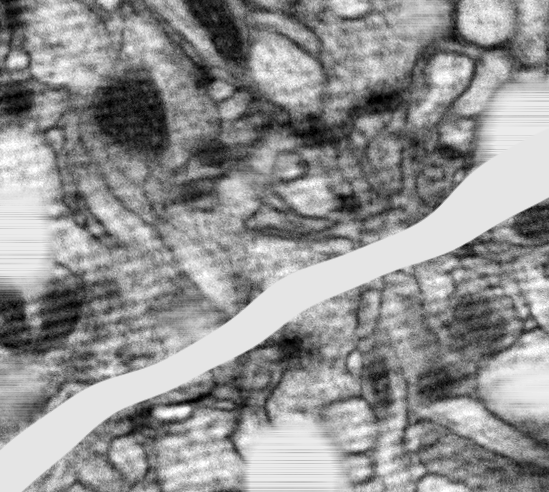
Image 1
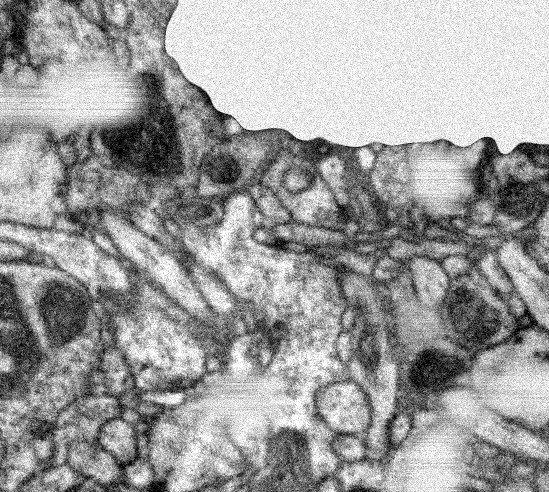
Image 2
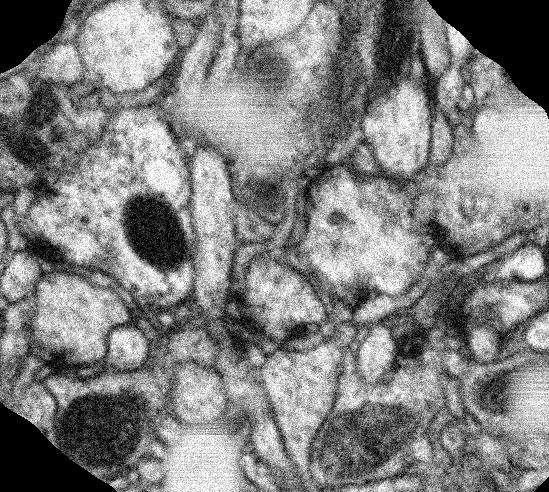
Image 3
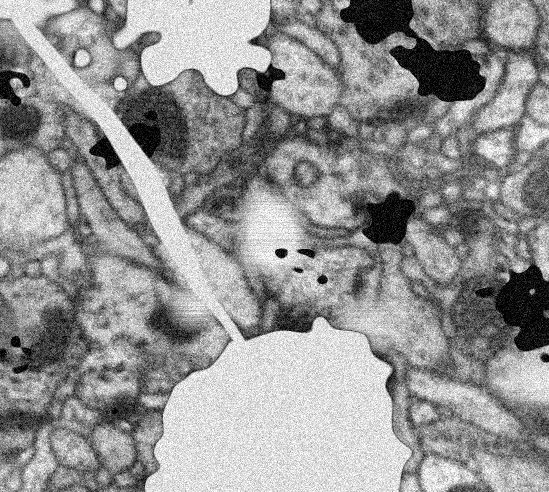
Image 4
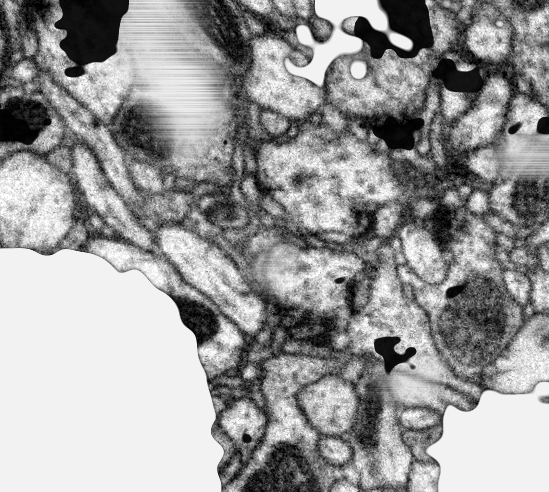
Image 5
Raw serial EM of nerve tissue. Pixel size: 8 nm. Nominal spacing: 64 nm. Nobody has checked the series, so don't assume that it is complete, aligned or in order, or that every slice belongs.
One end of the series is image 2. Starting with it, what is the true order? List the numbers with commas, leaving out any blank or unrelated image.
2, 1, 4, 5, 3

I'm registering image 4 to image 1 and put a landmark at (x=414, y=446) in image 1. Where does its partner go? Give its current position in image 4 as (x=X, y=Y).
(x=417, y=424)

